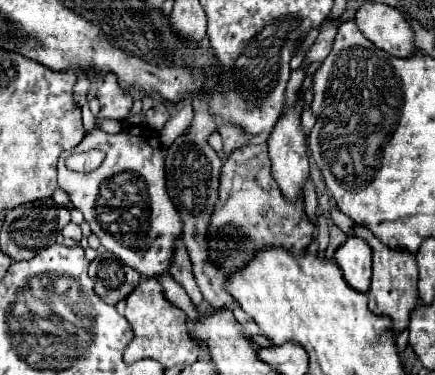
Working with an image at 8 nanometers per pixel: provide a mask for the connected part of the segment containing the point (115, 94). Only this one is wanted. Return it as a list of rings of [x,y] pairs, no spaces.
[[[105,75],[105,83],[97,91],[97,97],[101,101],[99,117],[105,119],[125,119],[133,105],[131,91],[121,91],[121,85],[117,85],[117,75]]]

